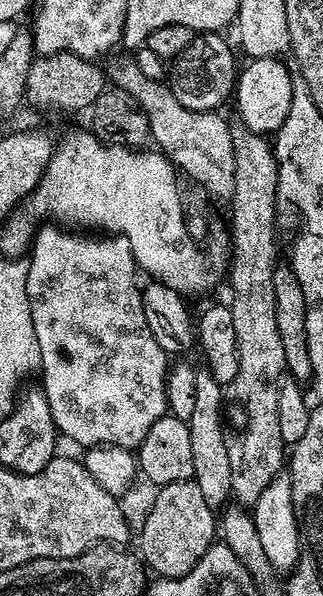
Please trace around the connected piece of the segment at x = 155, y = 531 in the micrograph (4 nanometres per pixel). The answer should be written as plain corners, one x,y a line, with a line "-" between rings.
193,479
163,485
157,492
160,493
153,498
152,505
149,506
148,513
144,516
144,525
140,528
141,553
139,552
139,555
151,571
152,568
156,571
157,577
177,580
190,574
190,570
194,570
202,554
206,554
206,550
212,547
218,536
218,516
213,508
206,506
206,498
202,490
198,490
196,481

